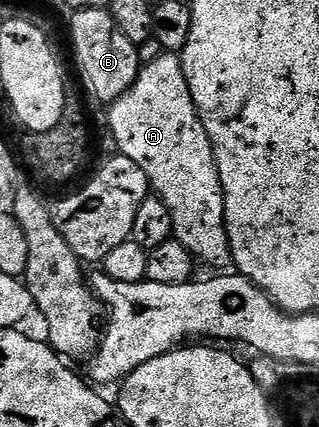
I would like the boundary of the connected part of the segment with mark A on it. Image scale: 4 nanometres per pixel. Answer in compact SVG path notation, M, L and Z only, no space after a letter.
M163 53L155 61L144 64L131 89L123 93L123 97L116 99L108 111L109 131L117 142L116 150L135 161L139 169L143 169L150 188L165 202L167 209L171 209L173 238L178 239L200 262L202 259L203 262L217 267L213 269L228 268L232 264L233 254L225 228L223 185L219 181L219 169L213 146L207 137L207 129L203 129L203 121L193 104L180 54Z

